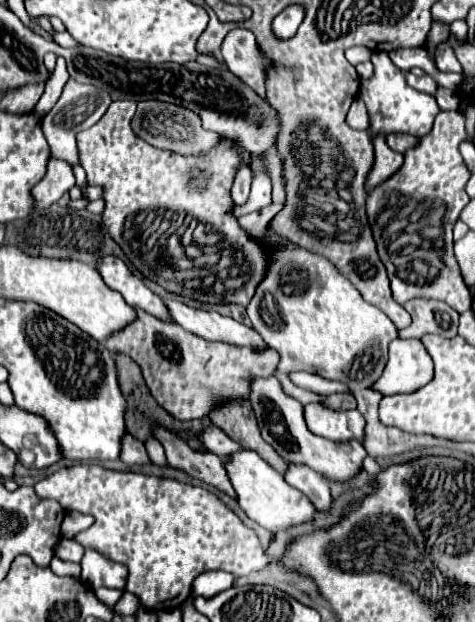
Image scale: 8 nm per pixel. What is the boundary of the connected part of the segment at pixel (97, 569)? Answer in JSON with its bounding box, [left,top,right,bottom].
[82,549,126,589]

